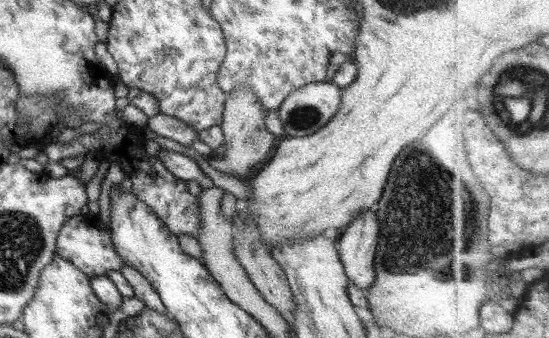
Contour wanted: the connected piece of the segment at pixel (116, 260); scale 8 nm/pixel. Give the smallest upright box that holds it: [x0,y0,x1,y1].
[55,214,124,277]

